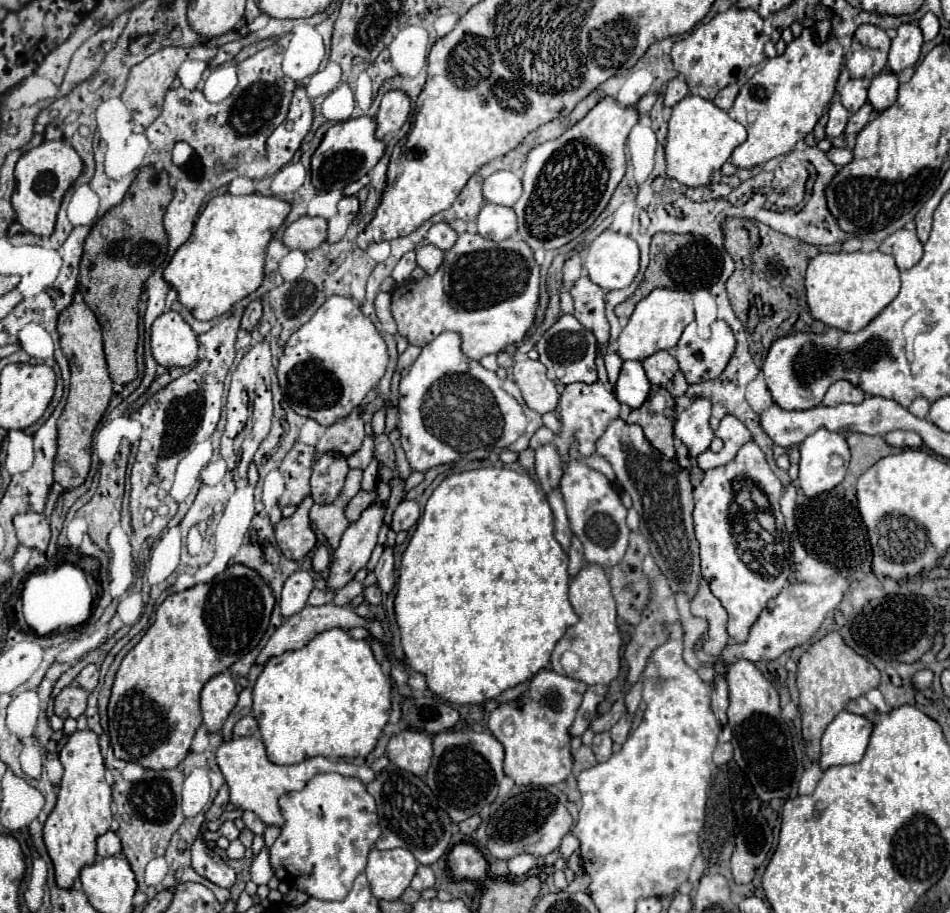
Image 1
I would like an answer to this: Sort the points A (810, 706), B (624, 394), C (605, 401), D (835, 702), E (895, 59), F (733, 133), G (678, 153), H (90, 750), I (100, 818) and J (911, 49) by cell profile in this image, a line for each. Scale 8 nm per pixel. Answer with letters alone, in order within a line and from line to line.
A D
B
C
E J
F G
H I

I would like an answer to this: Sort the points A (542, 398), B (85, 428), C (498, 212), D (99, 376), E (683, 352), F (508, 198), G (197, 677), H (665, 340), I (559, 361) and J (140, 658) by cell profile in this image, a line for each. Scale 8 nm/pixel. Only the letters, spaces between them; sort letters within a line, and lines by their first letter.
A
B D
C
E
F
G J
H
I

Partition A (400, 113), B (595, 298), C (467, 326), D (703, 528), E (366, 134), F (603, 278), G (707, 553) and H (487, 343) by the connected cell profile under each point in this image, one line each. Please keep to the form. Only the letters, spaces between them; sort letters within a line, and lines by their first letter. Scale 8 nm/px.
A
B
C H
D G
E
F

